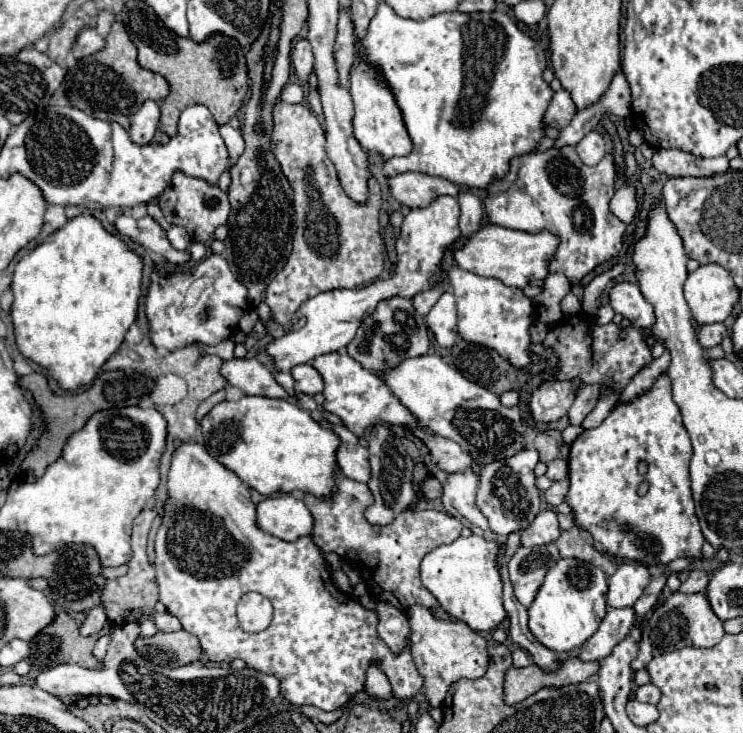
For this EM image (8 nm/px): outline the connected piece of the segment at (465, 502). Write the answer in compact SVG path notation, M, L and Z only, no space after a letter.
M473 471L451 473L447 483L443 485L445 511L451 513L455 519L459 519L475 535L481 535L483 539L497 543L501 547L501 551L503 551L507 547L507 537L493 533L489 529L487 517L475 505L477 485L479 485L479 479L477 479L477 475Z

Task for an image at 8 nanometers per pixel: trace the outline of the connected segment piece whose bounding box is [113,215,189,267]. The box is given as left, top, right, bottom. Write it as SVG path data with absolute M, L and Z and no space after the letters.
M119 215L113 225L121 235L133 239L135 243L143 245L145 249L153 251L155 255L163 257L165 261L169 261L173 265L183 267L189 261L189 253L173 249L169 245L169 239L165 237L165 231L149 215L145 215L141 219L133 219L131 215Z

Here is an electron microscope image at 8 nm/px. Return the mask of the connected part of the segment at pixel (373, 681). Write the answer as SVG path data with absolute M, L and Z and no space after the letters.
M371 661L367 669L367 691L375 697L389 699L391 697L391 685L387 675L379 669L379 661Z

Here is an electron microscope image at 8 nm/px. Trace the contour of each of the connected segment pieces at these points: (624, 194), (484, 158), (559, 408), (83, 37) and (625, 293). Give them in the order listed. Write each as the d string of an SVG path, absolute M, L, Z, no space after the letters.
M627 183L615 191L615 195L609 201L609 209L615 217L619 217L623 223L631 223L637 213L637 199L635 189Z
M379 1L365 37L357 39L355 47L357 57L373 65L385 87L393 93L413 141L413 151L409 155L385 161L383 175L417 171L439 175L461 187L487 189L497 173L505 173L515 155L535 151L537 143L543 139L541 113L545 113L545 105L549 105L549 97L553 97L551 87L541 77L545 69L545 51L531 37L521 33L505 13L465 15L455 11L411 21L395 15L387 3Z
M545 381L543 385L539 385L531 393L531 401L529 401L533 419L541 423L549 423L567 415L577 389L579 389L579 381L561 381L561 383Z
M85 27L73 45L73 55L81 59L83 55L93 55L105 47L105 39L95 31L95 27Z
M637 283L613 285L609 289L609 305L637 329L649 329L649 325L653 325L653 307L641 295Z

